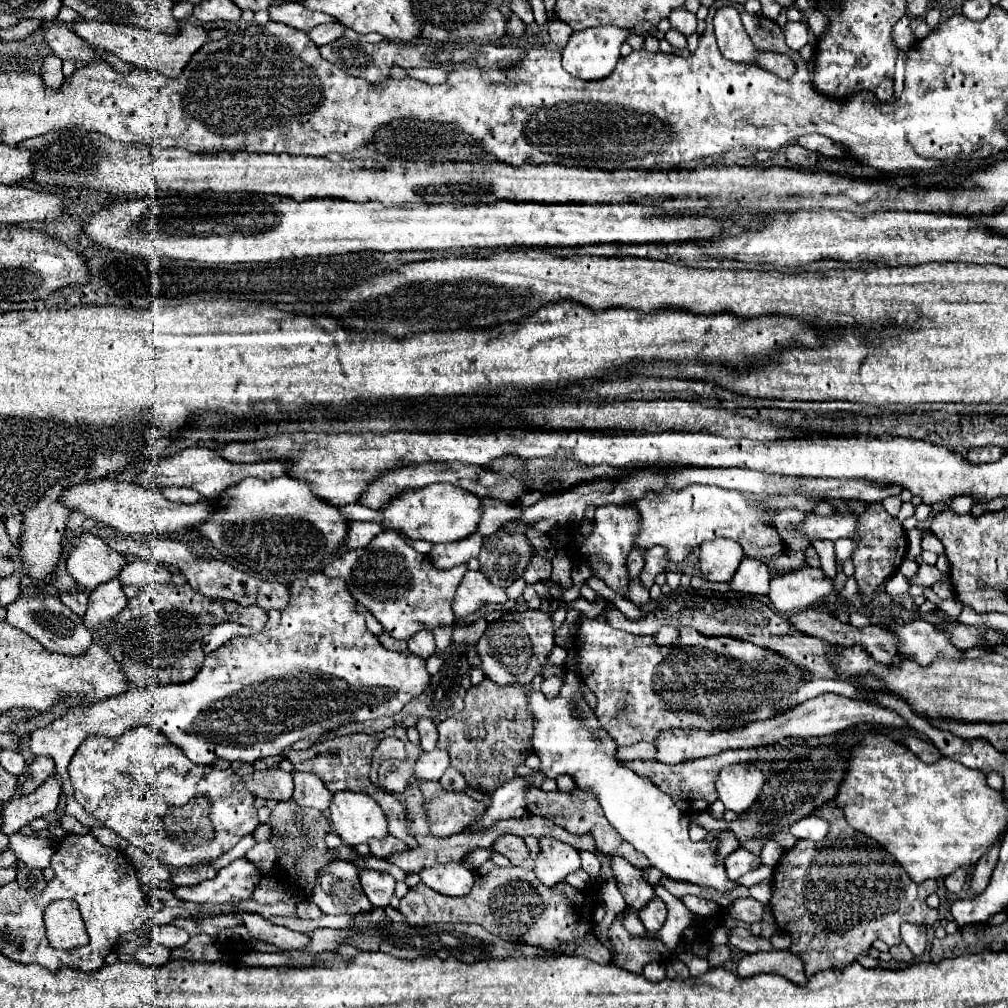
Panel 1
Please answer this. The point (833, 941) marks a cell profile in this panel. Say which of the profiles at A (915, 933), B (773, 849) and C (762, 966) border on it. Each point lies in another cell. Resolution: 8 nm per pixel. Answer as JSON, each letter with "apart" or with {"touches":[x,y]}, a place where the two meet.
{"A":{"touches":[912,924]},"B":{"touches":[779,859]},"C":{"touches":[802,962]}}

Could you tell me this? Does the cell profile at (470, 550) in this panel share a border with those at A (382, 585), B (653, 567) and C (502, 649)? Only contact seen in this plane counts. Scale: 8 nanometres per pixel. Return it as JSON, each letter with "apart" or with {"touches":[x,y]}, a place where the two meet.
{"A":{"touches":[442,569]},"B":"apart","C":"apart"}

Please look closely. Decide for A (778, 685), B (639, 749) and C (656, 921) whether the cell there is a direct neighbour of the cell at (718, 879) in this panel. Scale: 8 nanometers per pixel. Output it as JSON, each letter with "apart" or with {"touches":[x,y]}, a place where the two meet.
{"A":{"touches":[605,728]},"B":{"touches":[618,755]},"C":"apart"}

